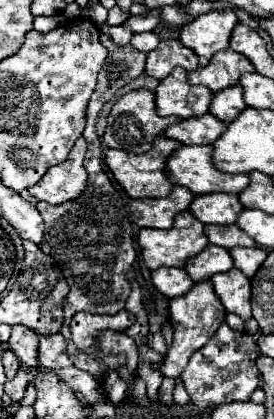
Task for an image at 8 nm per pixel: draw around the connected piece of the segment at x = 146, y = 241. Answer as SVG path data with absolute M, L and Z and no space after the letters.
M190 210L180 212L174 218L174 224L170 230L156 230L156 228L140 228L138 232L138 246L142 252L142 260L150 270L156 270L158 266L178 266L182 268L186 264L186 258L196 256L202 252L202 248L208 244L208 238L204 234L204 224L192 216Z

